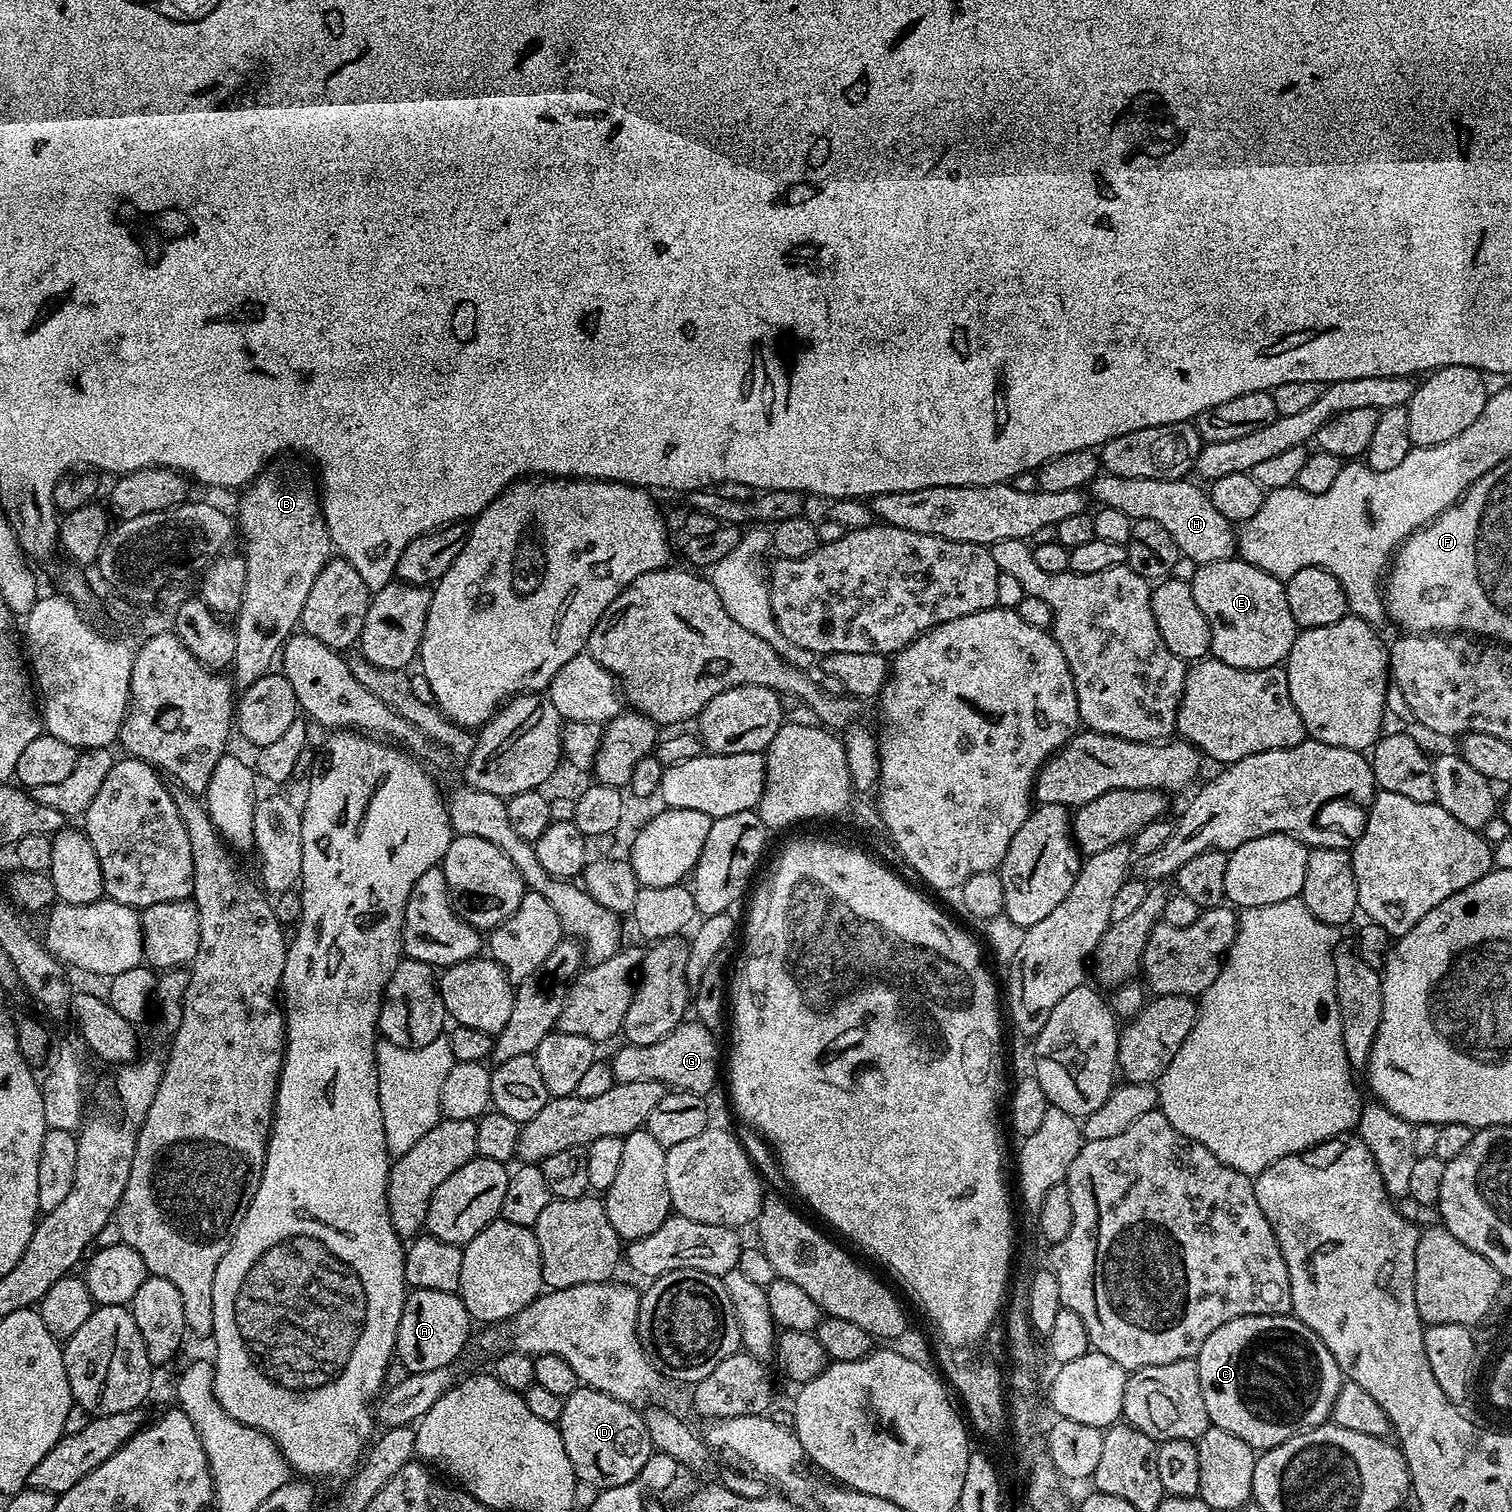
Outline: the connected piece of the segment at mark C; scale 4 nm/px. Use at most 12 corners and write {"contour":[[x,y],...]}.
{"contour":[[1295,1316],[1218,1326],[1211,1427],[1257,1450],[1331,1417],[1342,1373]]}

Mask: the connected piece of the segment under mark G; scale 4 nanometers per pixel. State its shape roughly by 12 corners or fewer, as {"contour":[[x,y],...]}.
{"contour":[[685,1022],[625,1043],[615,1083],[708,1094],[722,1060],[713,1029]]}

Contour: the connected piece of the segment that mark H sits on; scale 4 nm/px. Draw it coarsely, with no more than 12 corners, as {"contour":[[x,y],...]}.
{"contour":[[1098,474],[1090,496],[1161,523],[1193,565],[1233,559],[1238,536],[1188,478]]}

